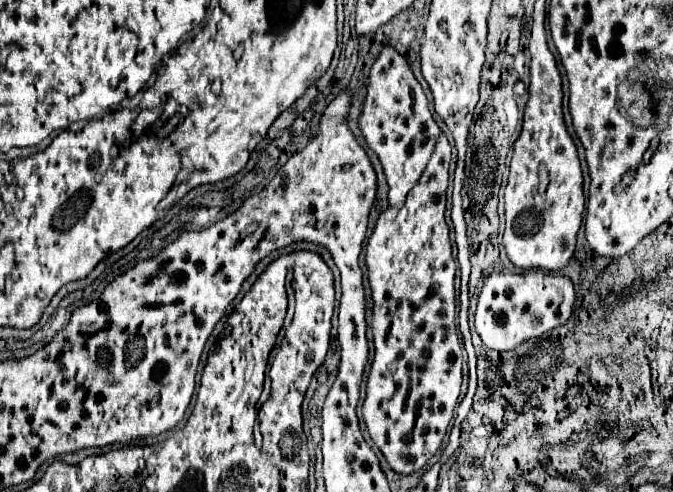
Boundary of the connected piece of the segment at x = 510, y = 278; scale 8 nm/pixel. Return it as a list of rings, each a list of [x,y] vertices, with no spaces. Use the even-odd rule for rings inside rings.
[[[533,271],[521,274],[493,273],[487,277],[479,295],[475,311],[475,329],[487,347],[506,352],[515,349],[531,337],[537,337],[545,331],[551,331],[557,325],[563,325],[571,317],[573,305],[575,287],[569,277],[543,275]],[[517,303],[521,303],[523,307],[517,307]]]

